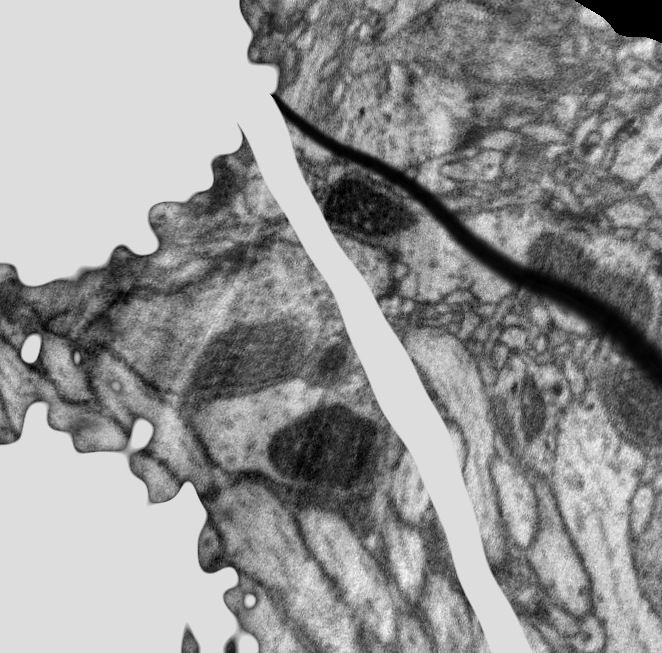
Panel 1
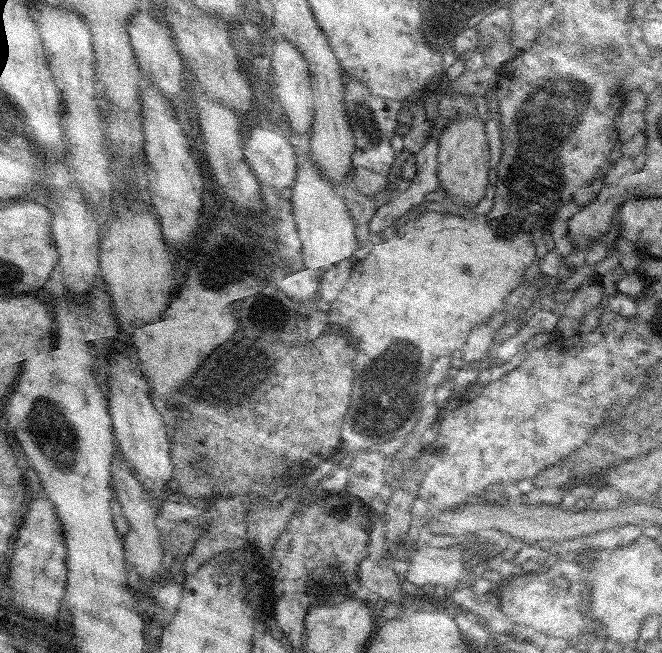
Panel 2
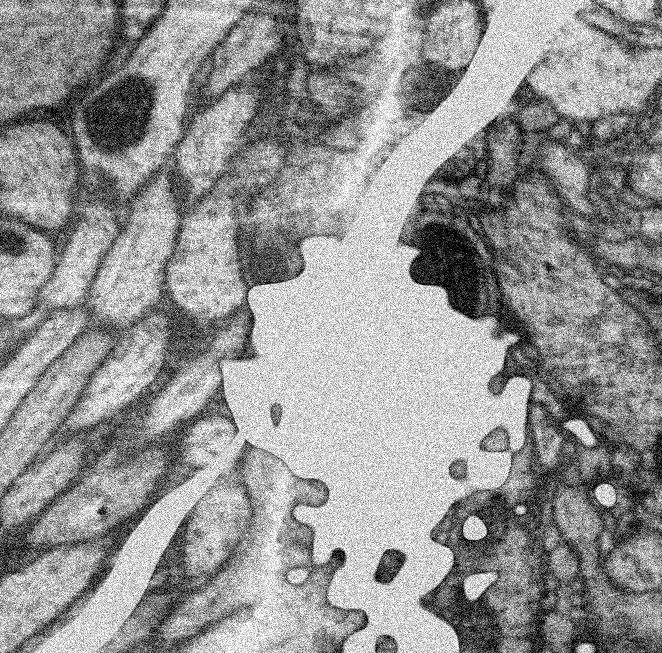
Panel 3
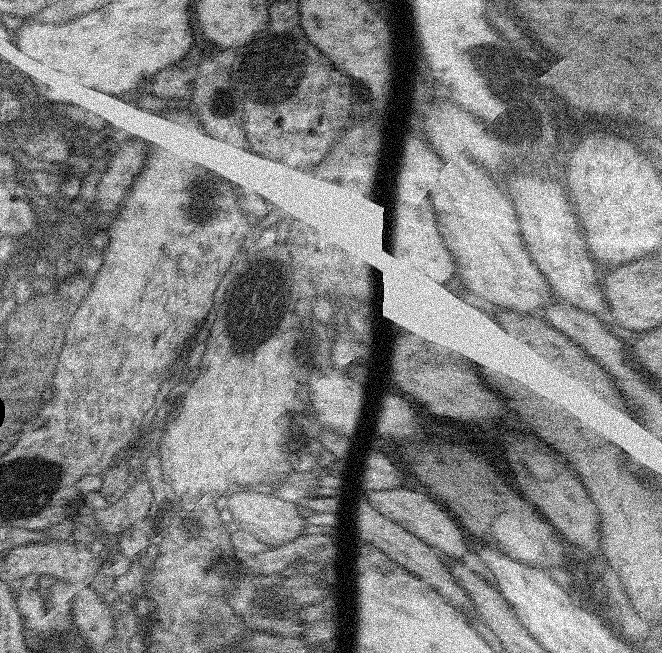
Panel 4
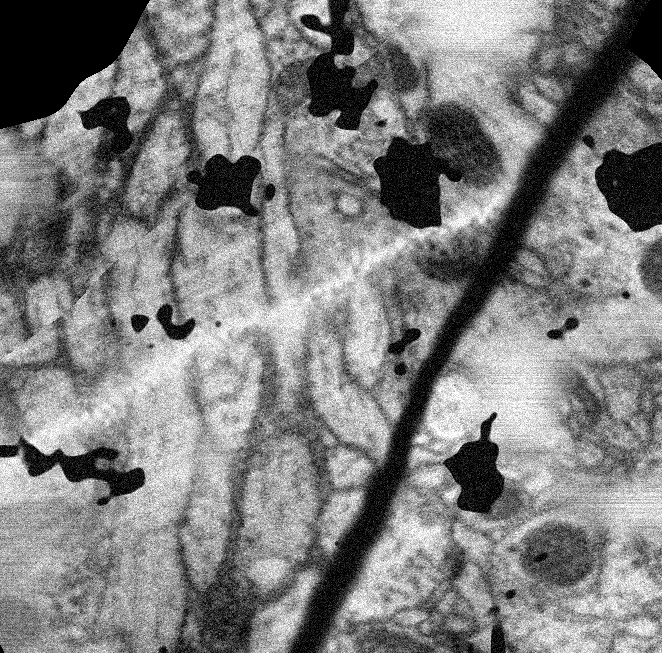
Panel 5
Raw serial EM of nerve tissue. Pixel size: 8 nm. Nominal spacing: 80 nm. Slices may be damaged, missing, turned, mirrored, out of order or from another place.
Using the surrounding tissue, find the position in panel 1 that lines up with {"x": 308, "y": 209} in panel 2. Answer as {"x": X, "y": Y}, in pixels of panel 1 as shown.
{"x": 442, "y": 380}

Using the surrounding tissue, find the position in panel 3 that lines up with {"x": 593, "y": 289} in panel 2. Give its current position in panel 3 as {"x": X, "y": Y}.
{"x": 599, "y": 464}

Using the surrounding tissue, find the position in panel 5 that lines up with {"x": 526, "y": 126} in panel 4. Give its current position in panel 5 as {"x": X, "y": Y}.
{"x": 34, "y": 272}

